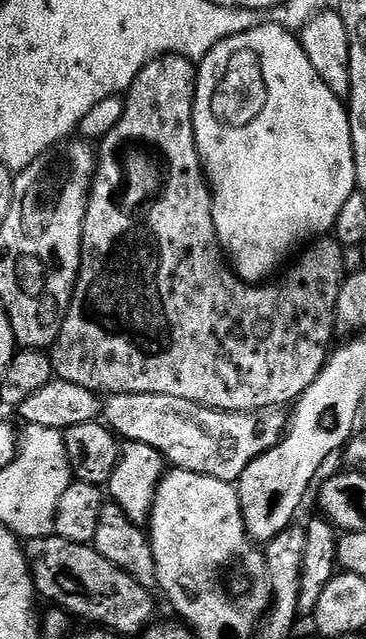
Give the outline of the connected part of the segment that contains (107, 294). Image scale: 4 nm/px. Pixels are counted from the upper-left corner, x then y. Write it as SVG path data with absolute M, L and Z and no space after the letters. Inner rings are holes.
M165 53L155 57L139 72L131 88L126 90L123 114L113 131L106 133L103 140L98 142L95 176L91 179L83 220L83 260L79 266L79 277L75 280L71 306L67 309L59 337L49 356L58 380L77 383L79 387L92 389L97 395L160 393L189 399L210 409L224 409L234 413L255 413L259 409L287 407L298 401L300 395L315 382L328 359L329 350L332 348L331 333L336 332L337 295L341 291L345 276L345 249L334 239L319 239L308 244L302 250L303 258L276 285L248 283L235 274L223 252L223 246L219 244L219 236L213 223L211 186L207 183L203 161L199 157L199 148L195 142L196 80L196 62L179 53Z

